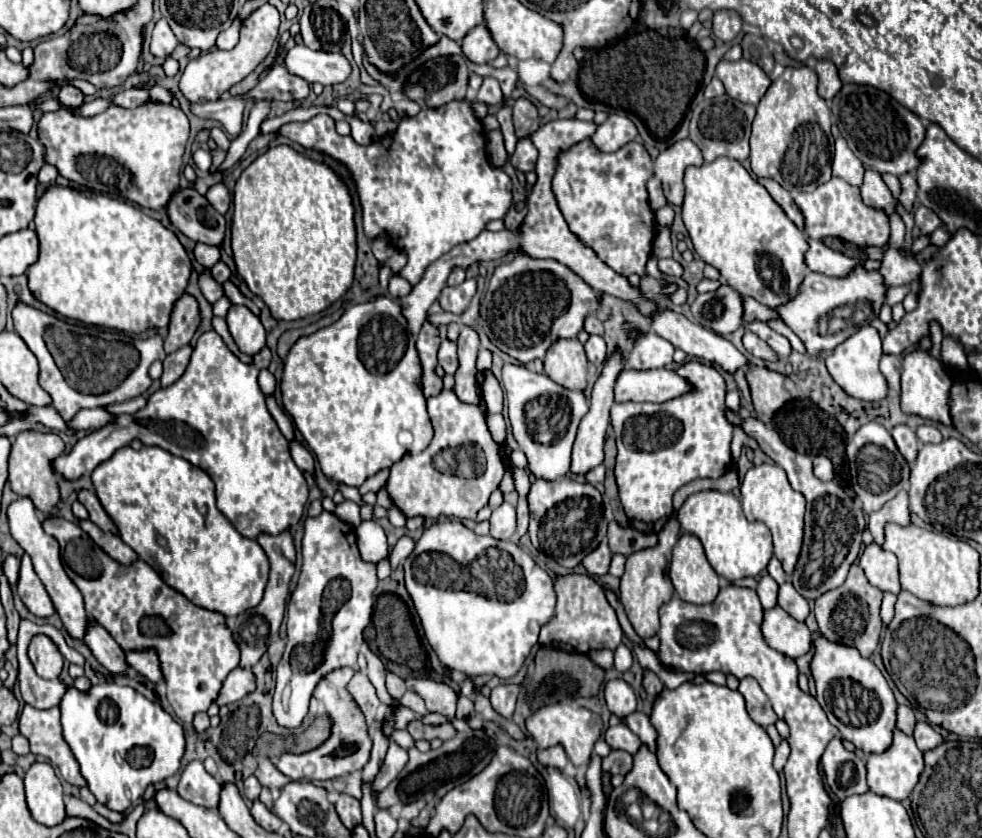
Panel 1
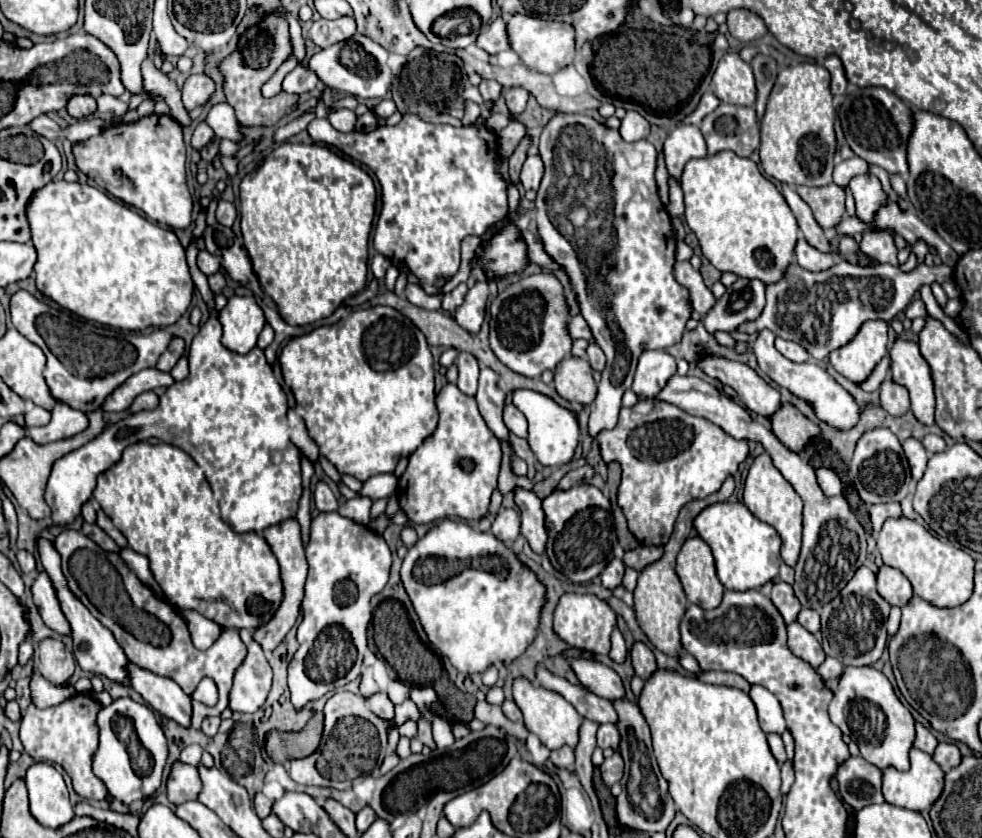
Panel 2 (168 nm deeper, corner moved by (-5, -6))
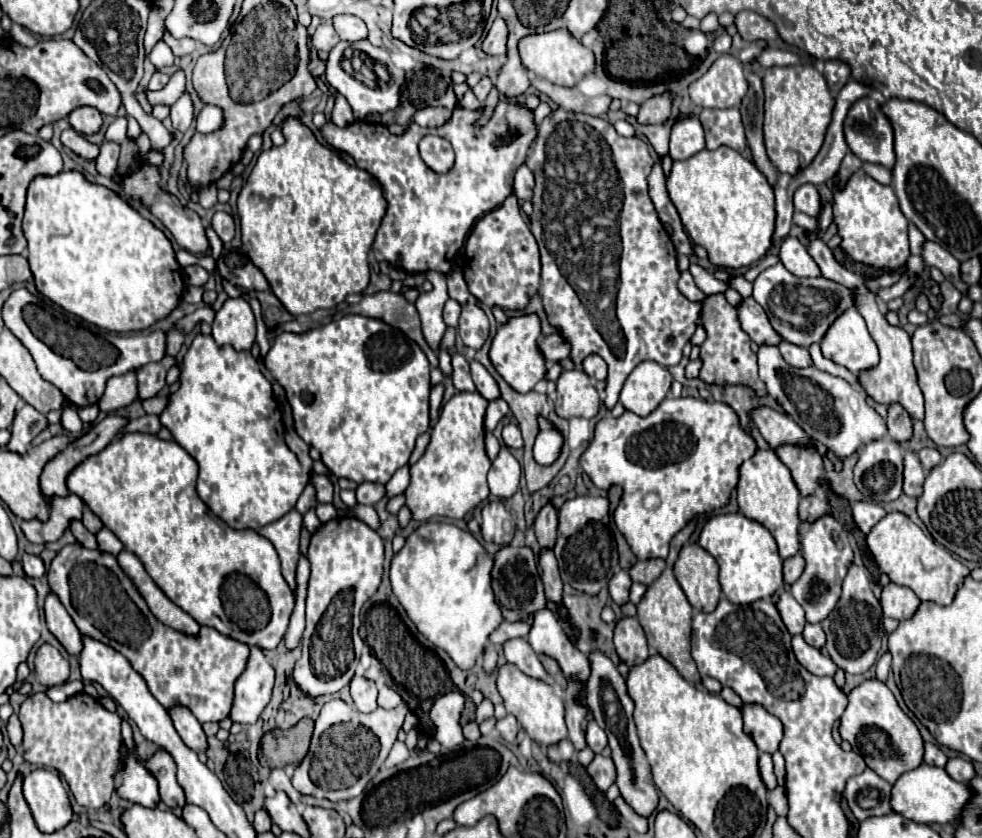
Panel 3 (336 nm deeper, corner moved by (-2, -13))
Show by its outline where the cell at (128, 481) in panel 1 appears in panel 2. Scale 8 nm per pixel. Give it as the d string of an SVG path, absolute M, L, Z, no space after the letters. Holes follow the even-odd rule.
M166 443L126 447L122 459L98 477L94 499L122 531L130 549L150 559L156 583L180 609L196 609L226 629L254 629L278 609L282 581L268 543L258 533L238 535L220 519L206 475L178 447Z

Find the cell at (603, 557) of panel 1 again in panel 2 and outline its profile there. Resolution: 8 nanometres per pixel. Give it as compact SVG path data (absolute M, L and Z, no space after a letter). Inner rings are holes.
M620 559L610 561L610 565L606 565L606 569L600 573L600 583L602 583L606 589L618 587L618 585L622 583L624 569L626 569L626 565L624 565Z

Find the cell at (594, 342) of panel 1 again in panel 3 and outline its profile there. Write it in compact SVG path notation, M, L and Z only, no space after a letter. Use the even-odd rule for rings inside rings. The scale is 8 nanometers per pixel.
M595 354L587 356L585 362L583 362L583 370L595 380L605 380L607 378L607 364L601 356L595 356Z

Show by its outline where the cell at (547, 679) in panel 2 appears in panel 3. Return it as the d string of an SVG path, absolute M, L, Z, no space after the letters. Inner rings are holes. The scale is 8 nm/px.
M525 638L507 640L503 644L503 654L505 654L507 662L515 664L527 676L533 676L533 678L539 678L539 680L545 680L547 678L545 668L541 666L535 650L531 648L531 644Z

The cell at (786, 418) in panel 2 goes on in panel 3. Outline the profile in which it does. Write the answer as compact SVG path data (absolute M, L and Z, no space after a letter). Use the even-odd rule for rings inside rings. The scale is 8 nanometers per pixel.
M779 446L775 454L789 468L801 496L811 496L811 492L817 492L819 482L823 478L823 458L815 448Z

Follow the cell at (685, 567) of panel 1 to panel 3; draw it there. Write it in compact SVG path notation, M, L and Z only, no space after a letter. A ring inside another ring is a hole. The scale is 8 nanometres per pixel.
M685 544L675 562L675 578L687 600L699 612L713 612L719 596L719 566L699 544Z

